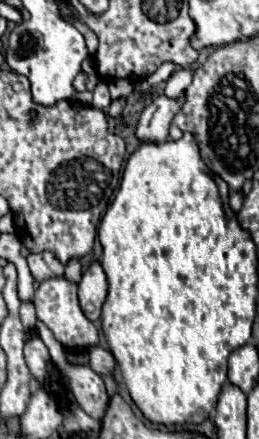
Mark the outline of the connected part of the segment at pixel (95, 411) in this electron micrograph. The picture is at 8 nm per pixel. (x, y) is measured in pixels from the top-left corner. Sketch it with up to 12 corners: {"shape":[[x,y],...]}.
{"shape":[[41,320],[35,334],[51,360],[69,378],[79,406],[101,420],[107,390],[89,366],[73,366],[63,346]]}

